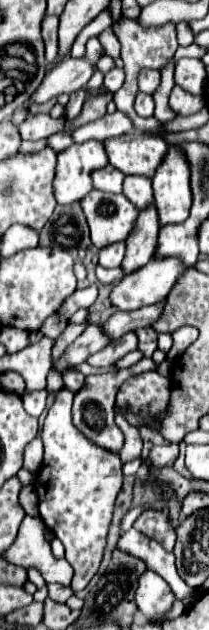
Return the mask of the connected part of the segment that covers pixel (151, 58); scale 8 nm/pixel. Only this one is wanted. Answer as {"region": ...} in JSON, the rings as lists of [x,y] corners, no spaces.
{"region":[[[122,18],[118,24],[112,24],[112,28],[114,28],[114,32],[116,32],[116,36],[118,36],[120,44],[122,44],[122,60],[124,60],[124,70],[126,70],[126,82],[114,94],[114,102],[116,102],[118,110],[128,112],[128,116],[134,122],[136,132],[156,130],[160,126],[156,118],[138,118],[138,114],[134,114],[134,108],[132,108],[134,98],[138,94],[138,74],[140,74],[140,70],[148,70],[148,68],[162,70],[174,58],[174,52],[178,48],[176,28],[174,28],[174,24],[164,24],[162,28],[142,28],[138,24],[138,20],[128,20],[128,18]]]}

